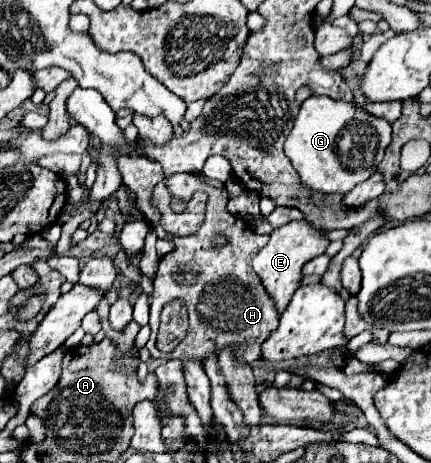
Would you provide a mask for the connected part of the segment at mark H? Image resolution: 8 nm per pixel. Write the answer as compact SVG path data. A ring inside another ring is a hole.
M139 157L116 158L117 167L123 175L123 183L129 185L137 193L137 205L139 211L145 215L145 219L153 217L153 229L159 239L167 239L175 245L175 249L161 257L159 271L153 281L153 303L151 303L151 339L147 341L147 349L153 357L159 359L181 359L181 361L199 361L203 365L203 357L207 353L219 353L231 345L235 349L235 359L253 363L261 359L261 343L267 339L267 335L277 327L279 311L275 309L275 301L271 301L271 295L267 289L263 289L263 283L259 281L259 275L251 269L253 257L267 245L269 235L257 235L243 219L231 215L227 211L229 193L225 189L211 187L199 179L195 179L197 189L203 189L209 195L205 221L201 229L191 237L171 237L163 231L159 225L159 211L149 207L149 197L155 187L155 183L165 181L161 165L157 161L139 159ZM215 237L225 237L227 243L221 247L215 247L211 241ZM171 299L181 299L187 305L189 311L189 331L185 341L179 343L179 347L173 353L165 353L157 349L157 333L159 333L159 311L165 303Z

